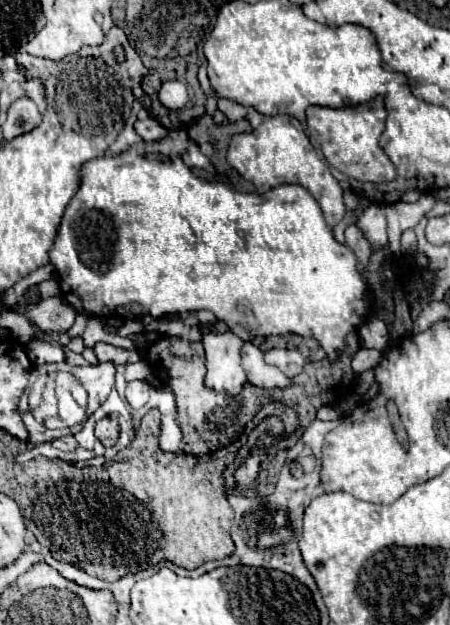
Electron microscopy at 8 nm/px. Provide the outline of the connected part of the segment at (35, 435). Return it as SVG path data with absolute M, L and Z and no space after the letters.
M22 395L20 405L18 405L18 411L20 411L20 417L22 417L26 429L28 429L28 439L26 439L26 441L32 443L32 445L48 443L48 441L52 441L52 439L58 439L58 437L62 437L62 435L76 433L76 431L82 429L82 423L80 423L80 425L74 425L74 427L68 427L68 429L62 429L62 431L46 429L42 423L38 423L38 421L32 417L32 413L30 413L30 409L28 409L28 397L26 397L26 395Z

